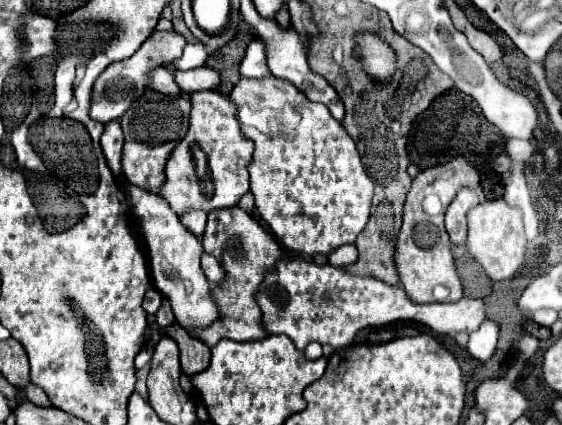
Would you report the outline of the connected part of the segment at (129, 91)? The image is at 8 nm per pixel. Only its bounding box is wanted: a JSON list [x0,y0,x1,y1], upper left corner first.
[89,30,185,124]

